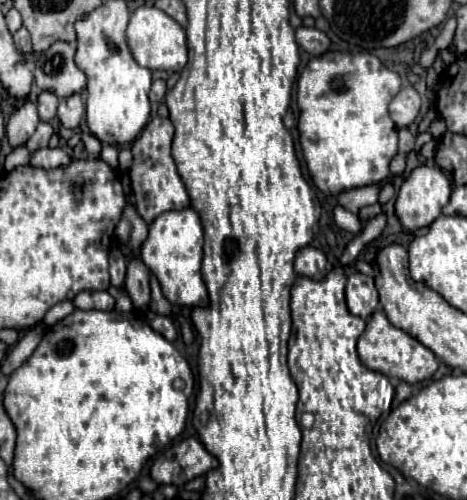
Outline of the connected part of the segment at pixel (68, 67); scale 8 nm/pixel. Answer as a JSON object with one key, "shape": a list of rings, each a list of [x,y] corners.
{"shape":[[[63,41],[53,43],[37,61],[35,83],[59,99],[83,93],[83,89],[87,89],[87,75],[77,69],[73,55],[73,45]]]}

